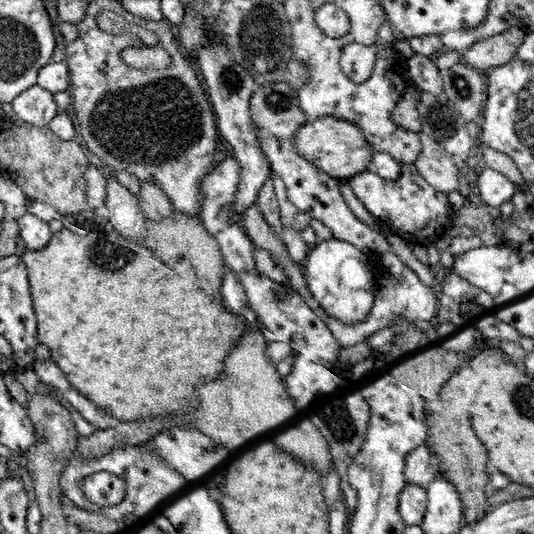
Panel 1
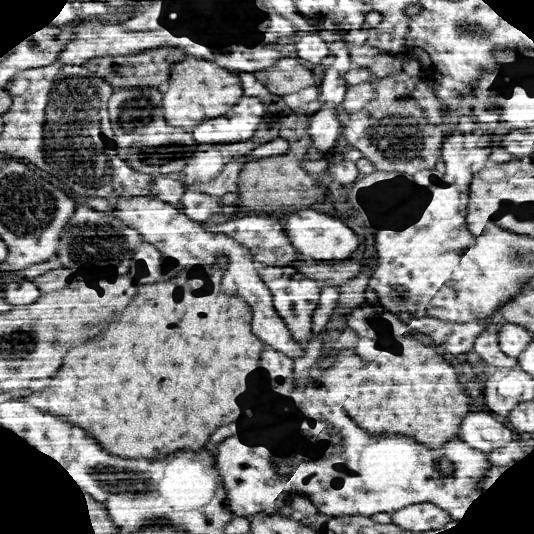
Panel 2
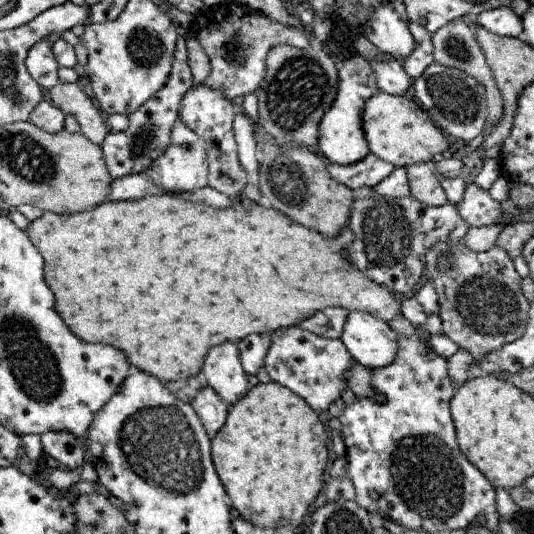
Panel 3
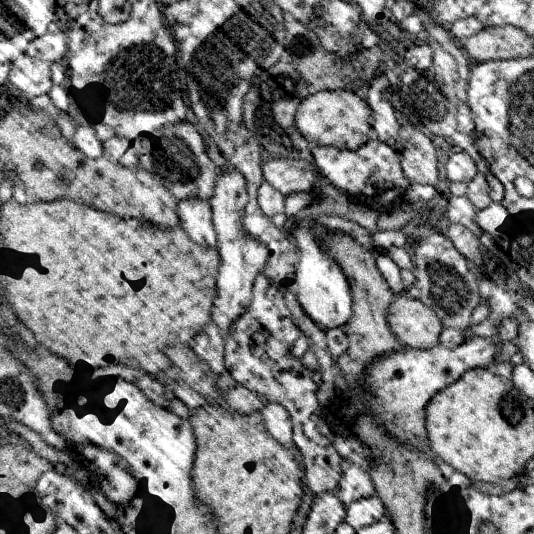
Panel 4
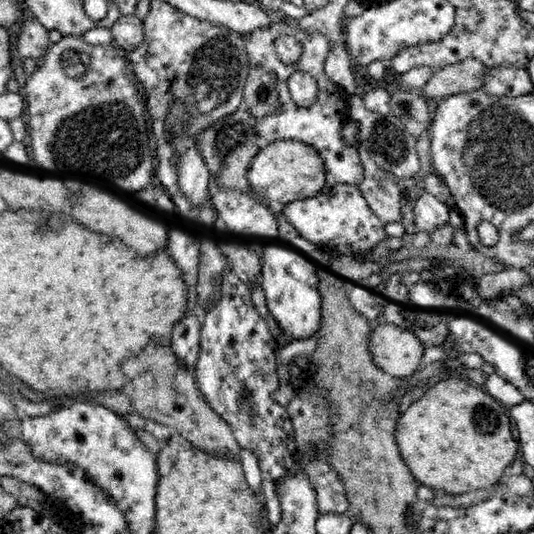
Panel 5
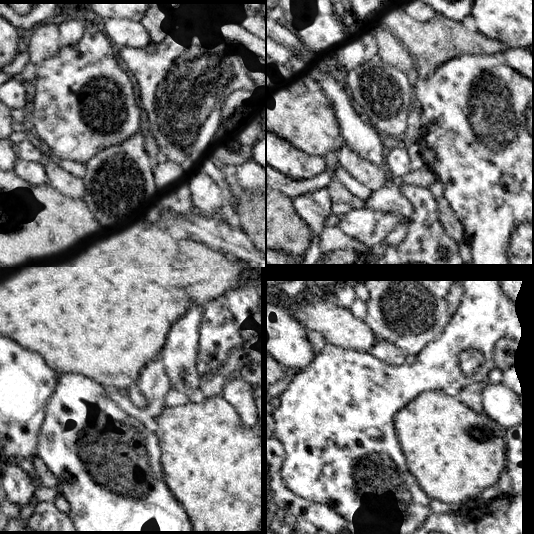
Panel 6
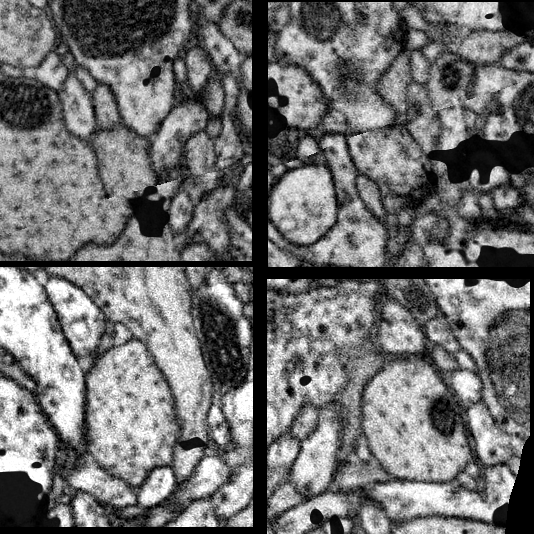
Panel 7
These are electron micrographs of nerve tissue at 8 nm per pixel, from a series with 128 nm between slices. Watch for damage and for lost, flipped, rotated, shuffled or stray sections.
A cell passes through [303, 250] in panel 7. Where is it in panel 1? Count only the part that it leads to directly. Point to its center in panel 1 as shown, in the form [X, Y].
[411, 299]

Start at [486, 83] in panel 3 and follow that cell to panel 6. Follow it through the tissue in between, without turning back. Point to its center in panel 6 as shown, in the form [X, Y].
[391, 52]

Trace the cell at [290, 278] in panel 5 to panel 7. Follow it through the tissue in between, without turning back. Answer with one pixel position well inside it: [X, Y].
[302, 204]

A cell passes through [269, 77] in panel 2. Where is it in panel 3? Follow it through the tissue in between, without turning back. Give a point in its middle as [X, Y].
[425, 187]

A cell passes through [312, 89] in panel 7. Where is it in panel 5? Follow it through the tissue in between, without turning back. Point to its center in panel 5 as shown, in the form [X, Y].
[285, 172]

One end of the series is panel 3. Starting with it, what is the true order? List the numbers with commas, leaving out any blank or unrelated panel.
3, 6, 2, 4, 5, 1, 7

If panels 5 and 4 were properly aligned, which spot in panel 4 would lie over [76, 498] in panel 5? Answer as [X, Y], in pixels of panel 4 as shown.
[105, 468]

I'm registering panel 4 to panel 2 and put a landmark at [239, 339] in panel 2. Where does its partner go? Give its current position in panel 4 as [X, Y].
[199, 319]

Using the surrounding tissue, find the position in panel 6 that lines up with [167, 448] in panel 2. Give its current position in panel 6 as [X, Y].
[13, 344]

